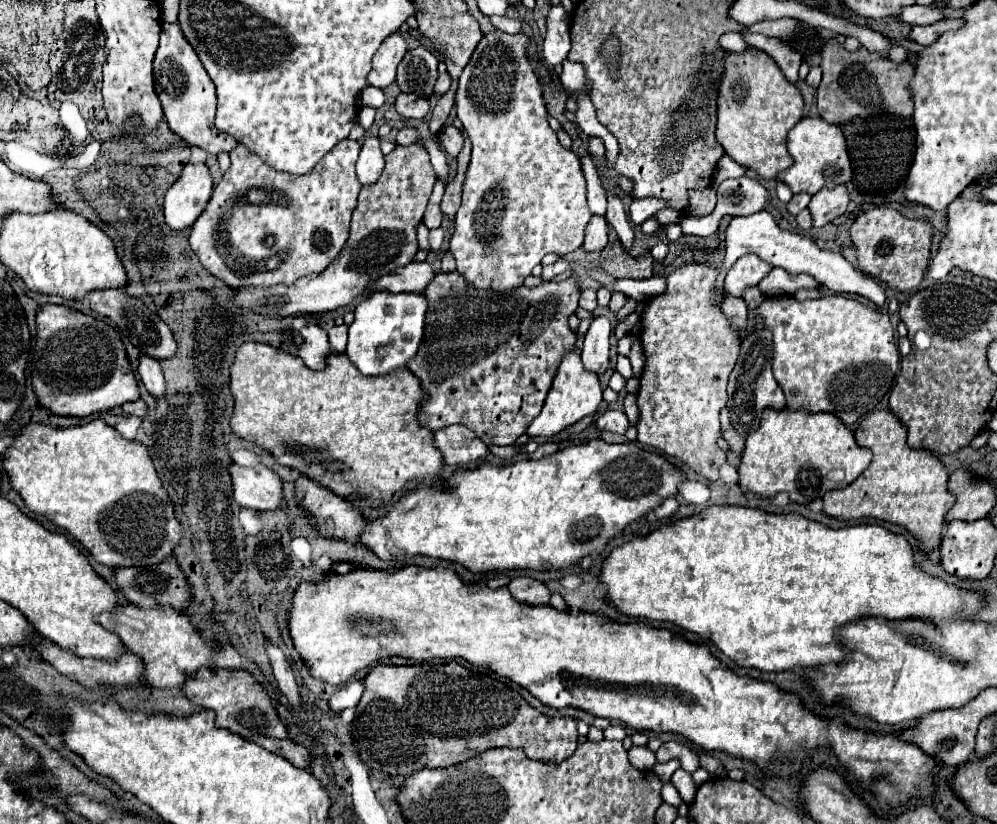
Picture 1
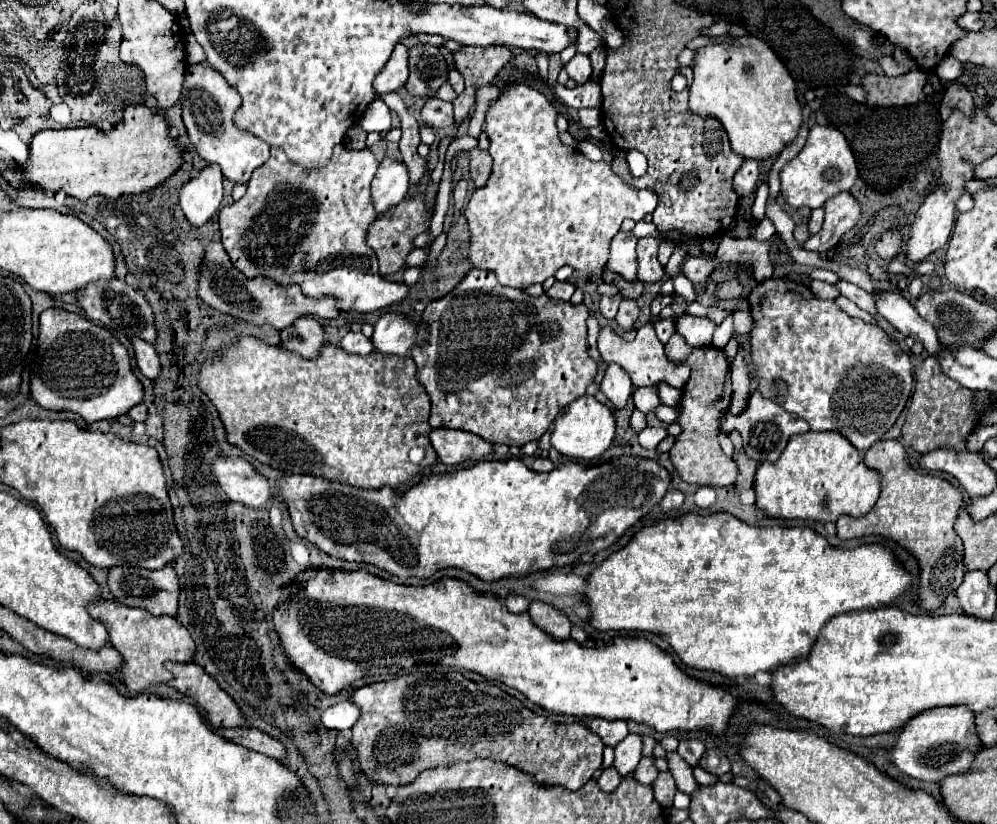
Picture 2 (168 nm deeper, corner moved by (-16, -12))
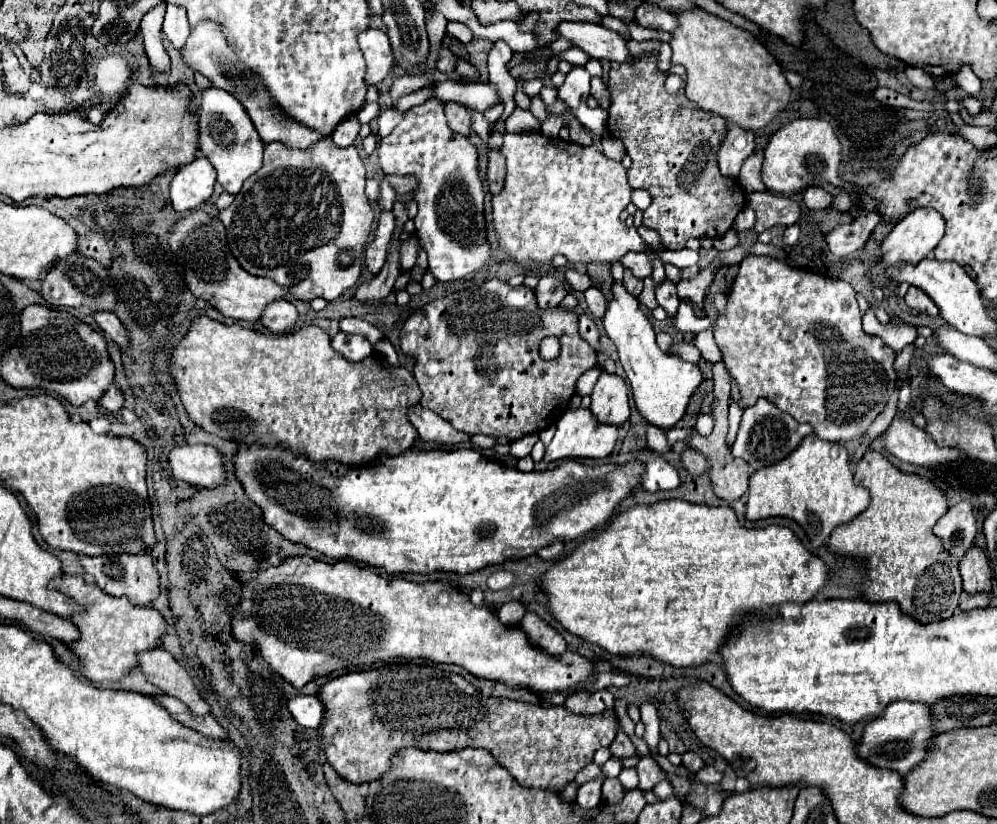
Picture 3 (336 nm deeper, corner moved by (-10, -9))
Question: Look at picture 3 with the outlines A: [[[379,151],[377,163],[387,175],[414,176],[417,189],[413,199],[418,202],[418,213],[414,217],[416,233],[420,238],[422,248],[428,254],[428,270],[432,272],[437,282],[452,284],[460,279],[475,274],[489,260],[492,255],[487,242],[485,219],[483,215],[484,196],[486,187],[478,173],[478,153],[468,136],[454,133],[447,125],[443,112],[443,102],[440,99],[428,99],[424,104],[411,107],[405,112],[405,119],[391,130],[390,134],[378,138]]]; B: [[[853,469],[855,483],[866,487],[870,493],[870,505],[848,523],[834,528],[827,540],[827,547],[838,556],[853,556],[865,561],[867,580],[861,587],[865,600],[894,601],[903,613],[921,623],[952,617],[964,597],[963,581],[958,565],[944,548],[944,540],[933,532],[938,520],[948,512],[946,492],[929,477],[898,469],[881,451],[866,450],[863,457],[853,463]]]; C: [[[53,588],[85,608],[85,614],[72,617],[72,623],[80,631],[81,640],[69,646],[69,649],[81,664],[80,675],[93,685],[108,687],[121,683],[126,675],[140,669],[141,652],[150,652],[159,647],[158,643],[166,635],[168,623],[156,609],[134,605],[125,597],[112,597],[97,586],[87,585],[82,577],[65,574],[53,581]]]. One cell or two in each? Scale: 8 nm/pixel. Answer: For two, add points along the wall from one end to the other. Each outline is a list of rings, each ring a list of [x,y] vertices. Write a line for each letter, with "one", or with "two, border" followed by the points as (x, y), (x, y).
A: one
B: one
C: one

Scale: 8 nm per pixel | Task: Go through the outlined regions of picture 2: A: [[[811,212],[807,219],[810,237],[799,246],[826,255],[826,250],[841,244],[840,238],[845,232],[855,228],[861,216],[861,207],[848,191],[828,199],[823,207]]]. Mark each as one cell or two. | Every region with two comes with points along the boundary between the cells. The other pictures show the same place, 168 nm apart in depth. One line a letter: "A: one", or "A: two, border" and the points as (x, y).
A: two, border (823, 207), (824, 219), (821, 227), (810, 237)

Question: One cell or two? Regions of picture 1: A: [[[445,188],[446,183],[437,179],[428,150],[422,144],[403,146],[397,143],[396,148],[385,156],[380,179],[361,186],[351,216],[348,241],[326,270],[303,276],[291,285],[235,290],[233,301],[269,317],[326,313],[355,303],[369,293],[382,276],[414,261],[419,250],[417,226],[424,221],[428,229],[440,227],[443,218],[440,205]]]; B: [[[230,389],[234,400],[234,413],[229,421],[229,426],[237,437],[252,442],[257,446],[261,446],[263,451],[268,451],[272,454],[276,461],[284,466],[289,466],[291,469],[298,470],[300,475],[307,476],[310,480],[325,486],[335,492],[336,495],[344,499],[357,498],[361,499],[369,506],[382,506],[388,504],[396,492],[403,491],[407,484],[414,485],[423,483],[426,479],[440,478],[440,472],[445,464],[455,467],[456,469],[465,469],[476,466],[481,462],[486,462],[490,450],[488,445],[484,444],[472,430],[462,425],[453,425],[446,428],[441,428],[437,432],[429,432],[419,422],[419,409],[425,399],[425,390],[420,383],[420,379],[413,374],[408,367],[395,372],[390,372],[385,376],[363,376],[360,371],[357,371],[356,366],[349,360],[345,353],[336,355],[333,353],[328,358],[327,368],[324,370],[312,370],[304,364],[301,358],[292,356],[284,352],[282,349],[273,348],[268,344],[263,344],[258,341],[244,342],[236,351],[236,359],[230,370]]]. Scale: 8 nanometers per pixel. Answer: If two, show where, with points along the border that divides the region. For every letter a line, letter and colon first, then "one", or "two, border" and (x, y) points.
A: two, border (437, 179), (429, 195), (423, 213), (423, 220)
B: two, border (433, 432), (433, 443), (441, 452), (445, 463)

